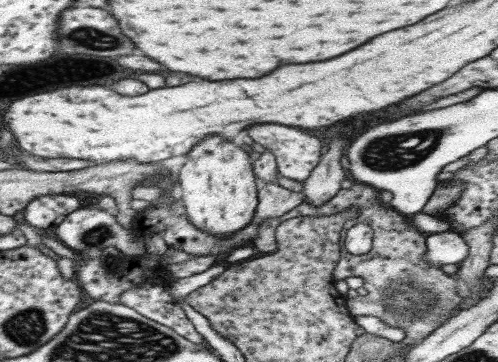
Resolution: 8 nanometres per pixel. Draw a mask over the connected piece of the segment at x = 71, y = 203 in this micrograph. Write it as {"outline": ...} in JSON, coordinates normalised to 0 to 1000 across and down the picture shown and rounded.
{"outline":[[[141,536],[76,541],[44,575],[48,613],[64,630],[112,627],[122,605],[157,577],[159,552]]]}

